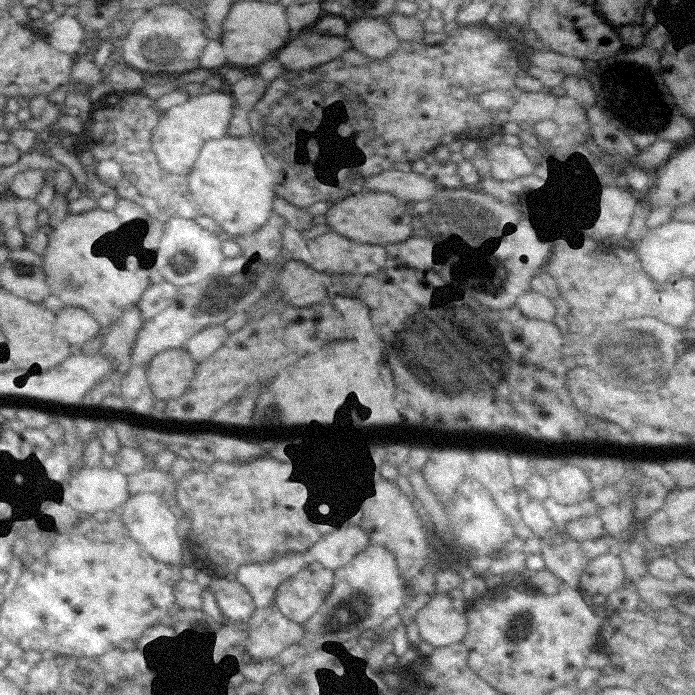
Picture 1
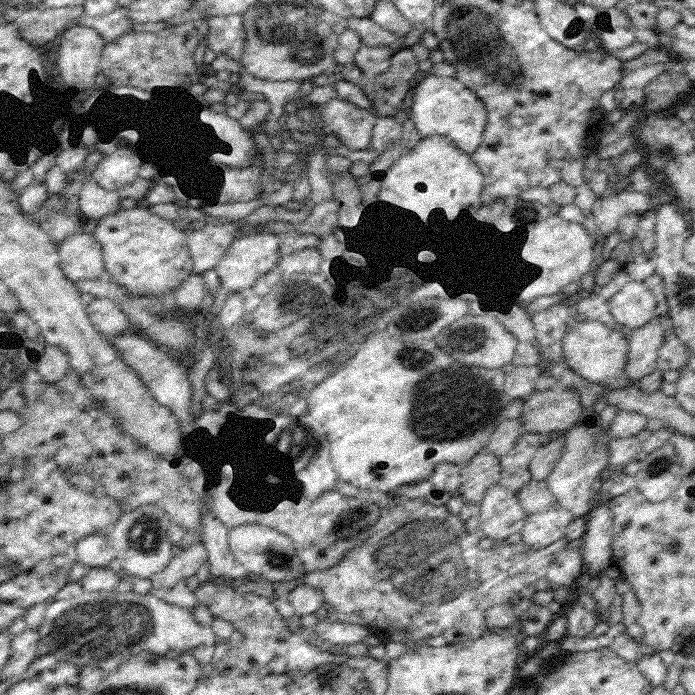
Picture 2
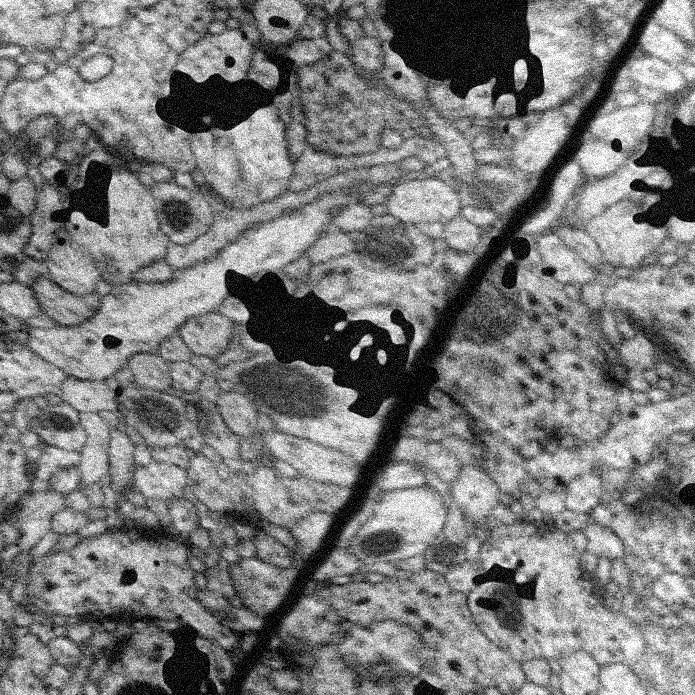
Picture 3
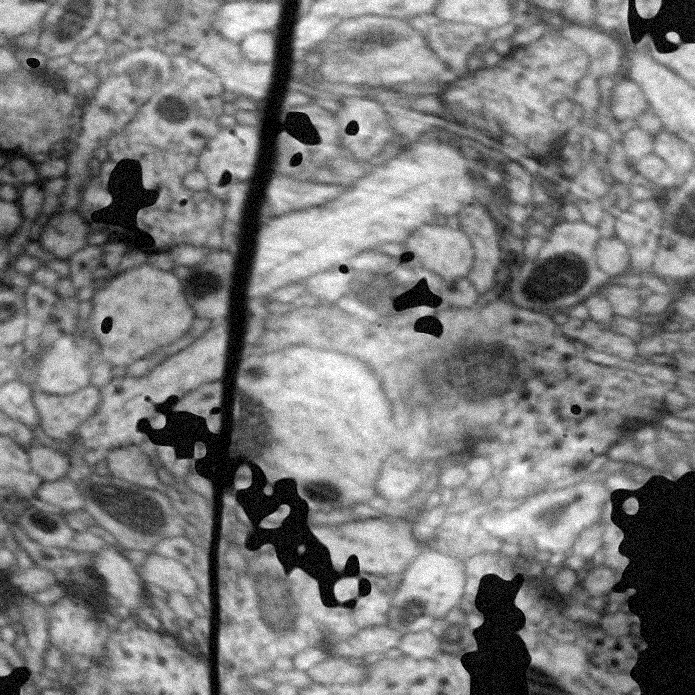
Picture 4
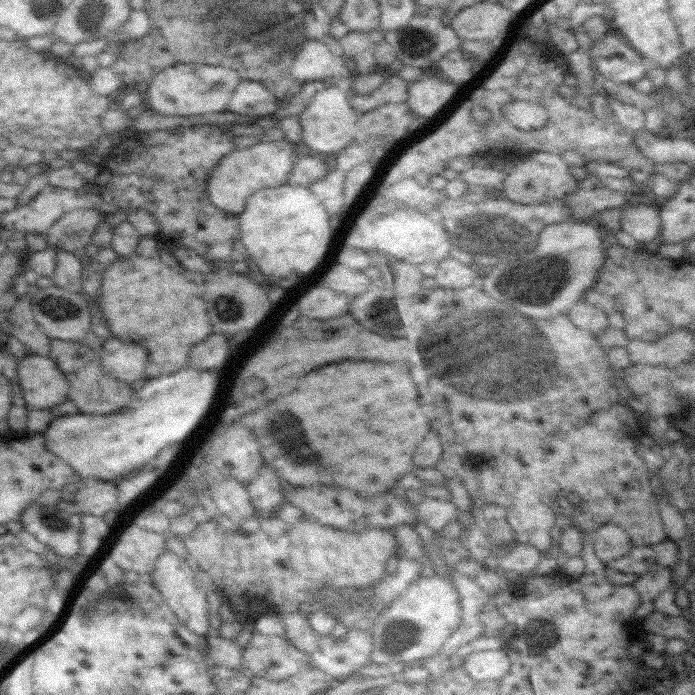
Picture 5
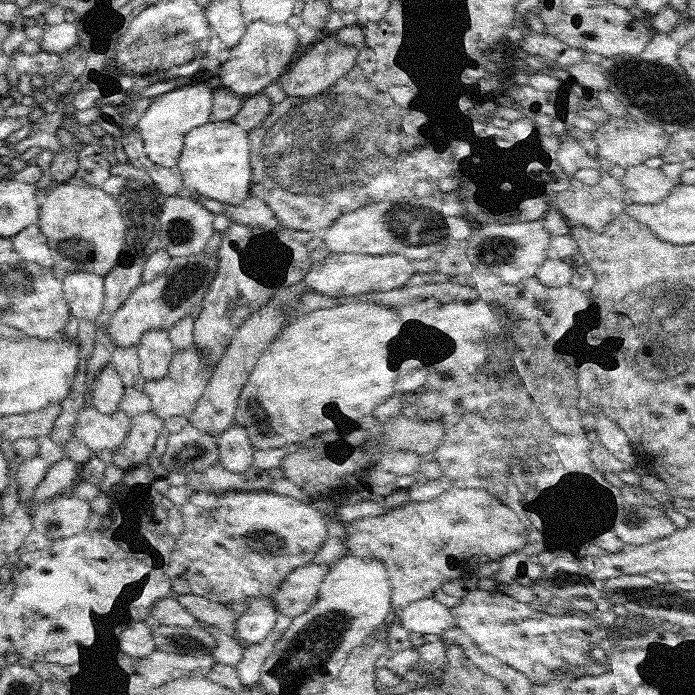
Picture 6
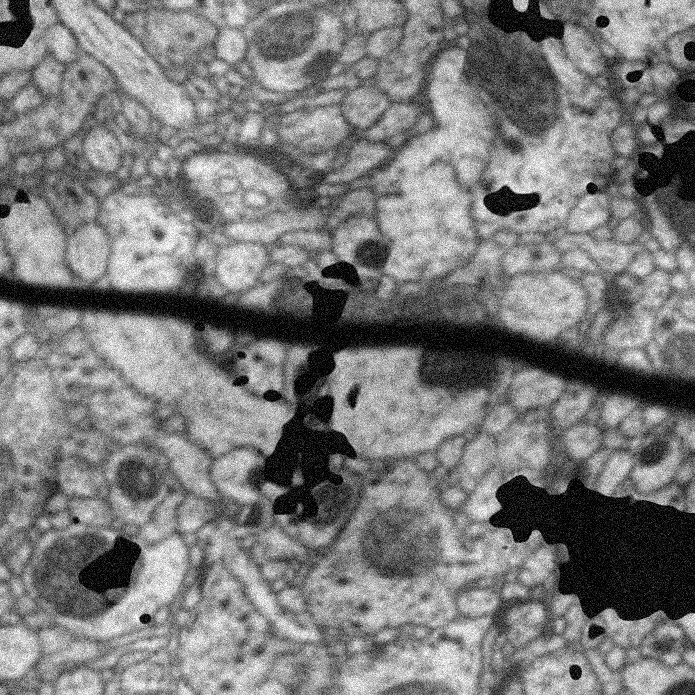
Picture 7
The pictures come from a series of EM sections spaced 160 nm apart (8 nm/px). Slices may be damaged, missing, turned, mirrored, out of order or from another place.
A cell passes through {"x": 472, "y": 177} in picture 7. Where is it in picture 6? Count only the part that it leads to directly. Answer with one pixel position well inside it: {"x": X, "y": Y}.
{"x": 164, "y": 127}

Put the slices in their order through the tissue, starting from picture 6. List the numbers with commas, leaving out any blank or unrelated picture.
6, 1, 5, 3, 4, 2, 7

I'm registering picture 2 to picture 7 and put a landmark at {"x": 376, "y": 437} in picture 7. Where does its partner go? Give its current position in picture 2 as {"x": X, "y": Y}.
{"x": 376, "y": 477}

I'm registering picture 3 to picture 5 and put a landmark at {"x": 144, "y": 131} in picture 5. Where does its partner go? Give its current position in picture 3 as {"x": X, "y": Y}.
{"x": 104, "y": 22}

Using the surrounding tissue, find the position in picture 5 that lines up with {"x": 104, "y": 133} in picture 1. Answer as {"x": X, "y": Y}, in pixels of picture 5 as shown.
{"x": 138, "y": 173}

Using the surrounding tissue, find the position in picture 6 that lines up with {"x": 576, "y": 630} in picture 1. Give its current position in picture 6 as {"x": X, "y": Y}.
{"x": 593, "y": 632}

